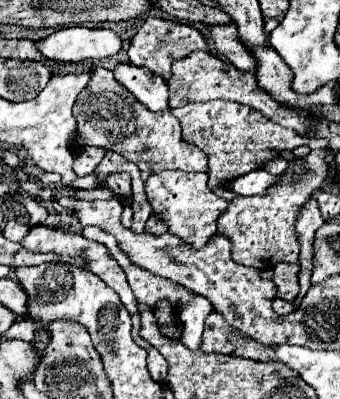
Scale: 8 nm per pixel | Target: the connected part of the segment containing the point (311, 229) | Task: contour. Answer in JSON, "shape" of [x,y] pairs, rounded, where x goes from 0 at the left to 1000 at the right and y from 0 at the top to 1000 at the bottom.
{"shape":[[[906,499],[900,519],[888,519],[888,529],[876,534],[876,559],[871,559],[871,579],[876,579],[876,609],[882,609],[882,639],[876,639],[876,659],[882,659],[882,679],[876,679],[876,699],[882,699],[882,734],[876,749],[865,754],[865,764],[876,769],[876,759],[888,754],[888,744],[900,739],[900,729],[912,724],[912,669],[918,669],[918,609],[924,609],[924,584],[935,569],[953,564],[953,549],[941,539],[935,509],[929,499]]]}

